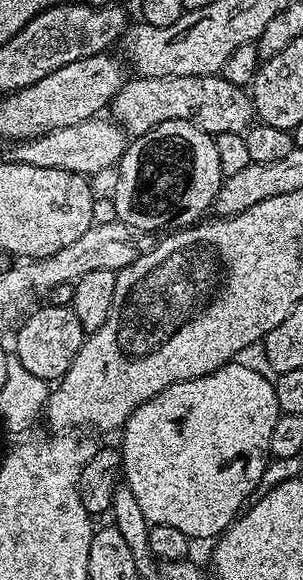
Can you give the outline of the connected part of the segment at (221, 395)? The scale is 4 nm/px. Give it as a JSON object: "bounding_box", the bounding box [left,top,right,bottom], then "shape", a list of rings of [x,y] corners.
{"bounding_box":[118,362,282,541],"shape":[[[229,362],[205,376],[171,384],[169,388],[162,390],[154,398],[150,398],[145,402],[145,404],[139,404],[130,414],[130,418],[124,423],[122,429],[124,437],[121,438],[120,444],[118,443],[118,451],[122,461],[122,480],[126,487],[134,494],[134,498],[138,498],[138,506],[142,506],[142,514],[147,518],[149,525],[175,526],[177,530],[182,530],[182,534],[186,534],[193,541],[208,539],[211,541],[213,538],[219,537],[220,533],[230,527],[232,521],[241,515],[245,505],[257,495],[256,487],[259,486],[260,479],[263,478],[264,471],[268,468],[268,460],[270,461],[268,450],[270,446],[270,433],[274,430],[274,422],[278,422],[278,418],[282,413],[278,406],[275,383],[271,379],[267,380],[262,373],[255,372],[254,369],[247,368],[246,365],[240,363]]]}

